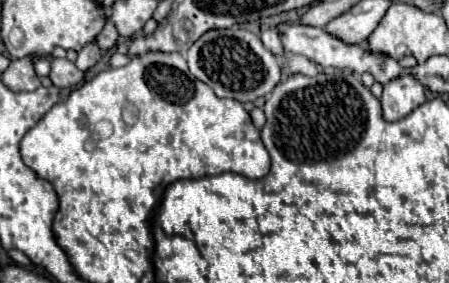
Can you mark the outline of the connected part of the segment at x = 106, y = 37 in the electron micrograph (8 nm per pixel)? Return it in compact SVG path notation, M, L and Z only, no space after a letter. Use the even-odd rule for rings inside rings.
M107 20L105 30L103 30L103 32L99 34L99 38L97 38L97 46L101 48L101 56L103 56L103 58L105 58L105 56L109 54L109 50L115 46L117 38L119 38L119 34L117 34L115 26L111 24L111 20Z

